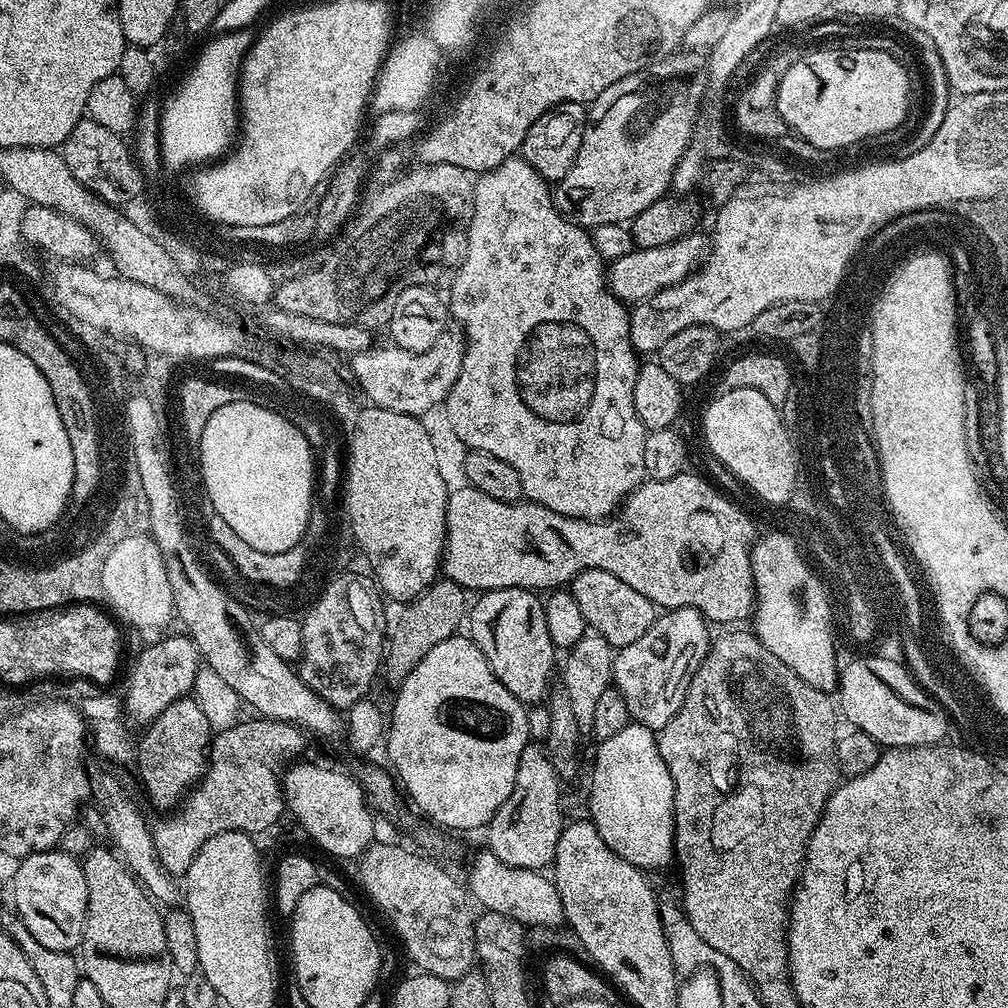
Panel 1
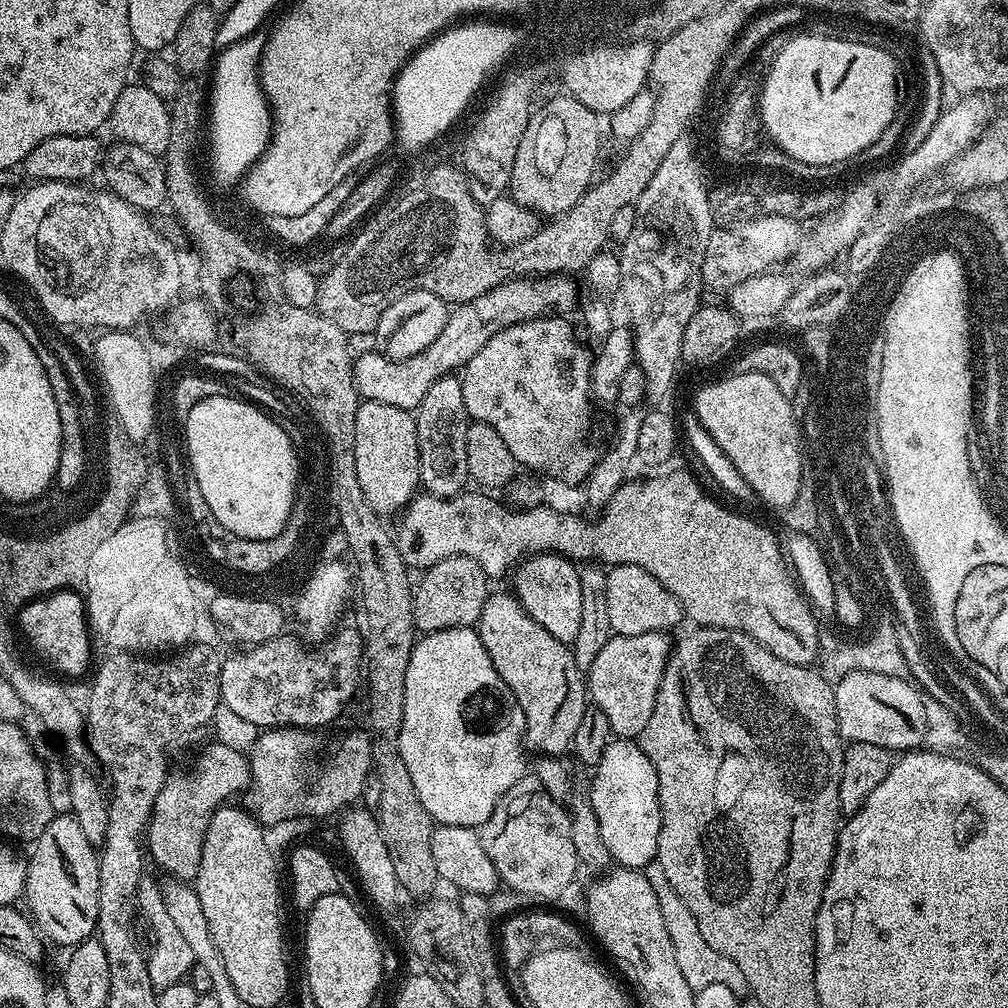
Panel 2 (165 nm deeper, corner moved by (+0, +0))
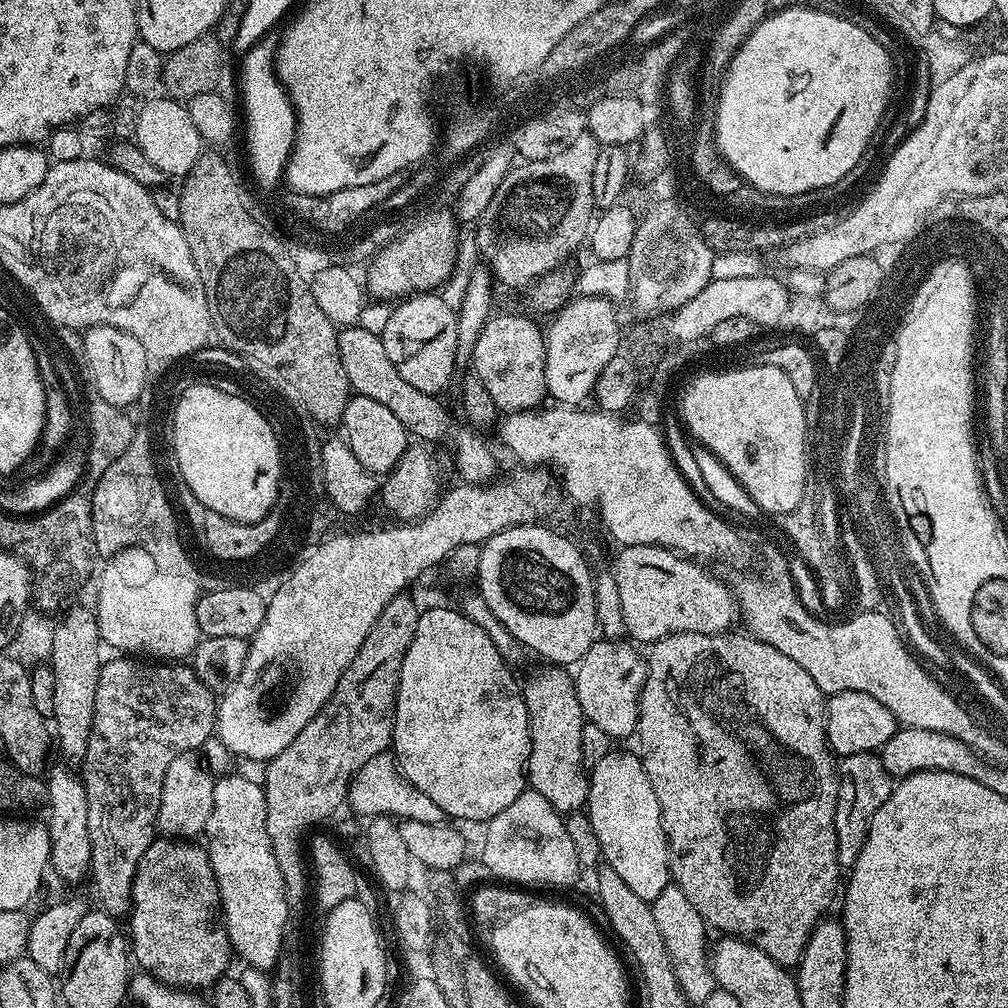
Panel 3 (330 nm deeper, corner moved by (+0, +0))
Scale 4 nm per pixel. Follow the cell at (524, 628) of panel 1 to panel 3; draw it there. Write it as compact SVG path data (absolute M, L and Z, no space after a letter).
M544 666L540 676L530 677L528 685L526 683L523 685L522 691L532 735L532 749L526 765L526 780L531 791L542 794L542 798L546 798L546 802L550 802L550 806L554 806L556 812L571 814L581 811L588 803L589 773L582 763L582 730L586 721L582 714L582 706L578 702L575 679L564 672L567 671L560 666Z

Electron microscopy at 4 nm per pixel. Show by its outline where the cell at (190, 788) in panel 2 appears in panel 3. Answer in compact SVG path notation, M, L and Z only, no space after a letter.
M184 838L153 840L138 862L132 883L132 907L126 917L135 963L137 960L143 971L171 988L211 989L234 960L226 926L218 922L219 912L220 891L207 851Z

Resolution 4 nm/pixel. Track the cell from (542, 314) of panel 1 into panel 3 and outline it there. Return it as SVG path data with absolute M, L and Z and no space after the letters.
M493 315L472 351L471 363L501 413L539 409L548 396L544 377L546 332L524 316Z

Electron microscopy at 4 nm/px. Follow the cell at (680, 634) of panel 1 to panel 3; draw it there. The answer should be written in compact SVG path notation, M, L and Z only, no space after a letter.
M597 638L574 668L576 693L585 721L606 730L613 738L631 737L640 720L640 695L648 666L645 657L641 653L639 656L631 646L628 642Z

